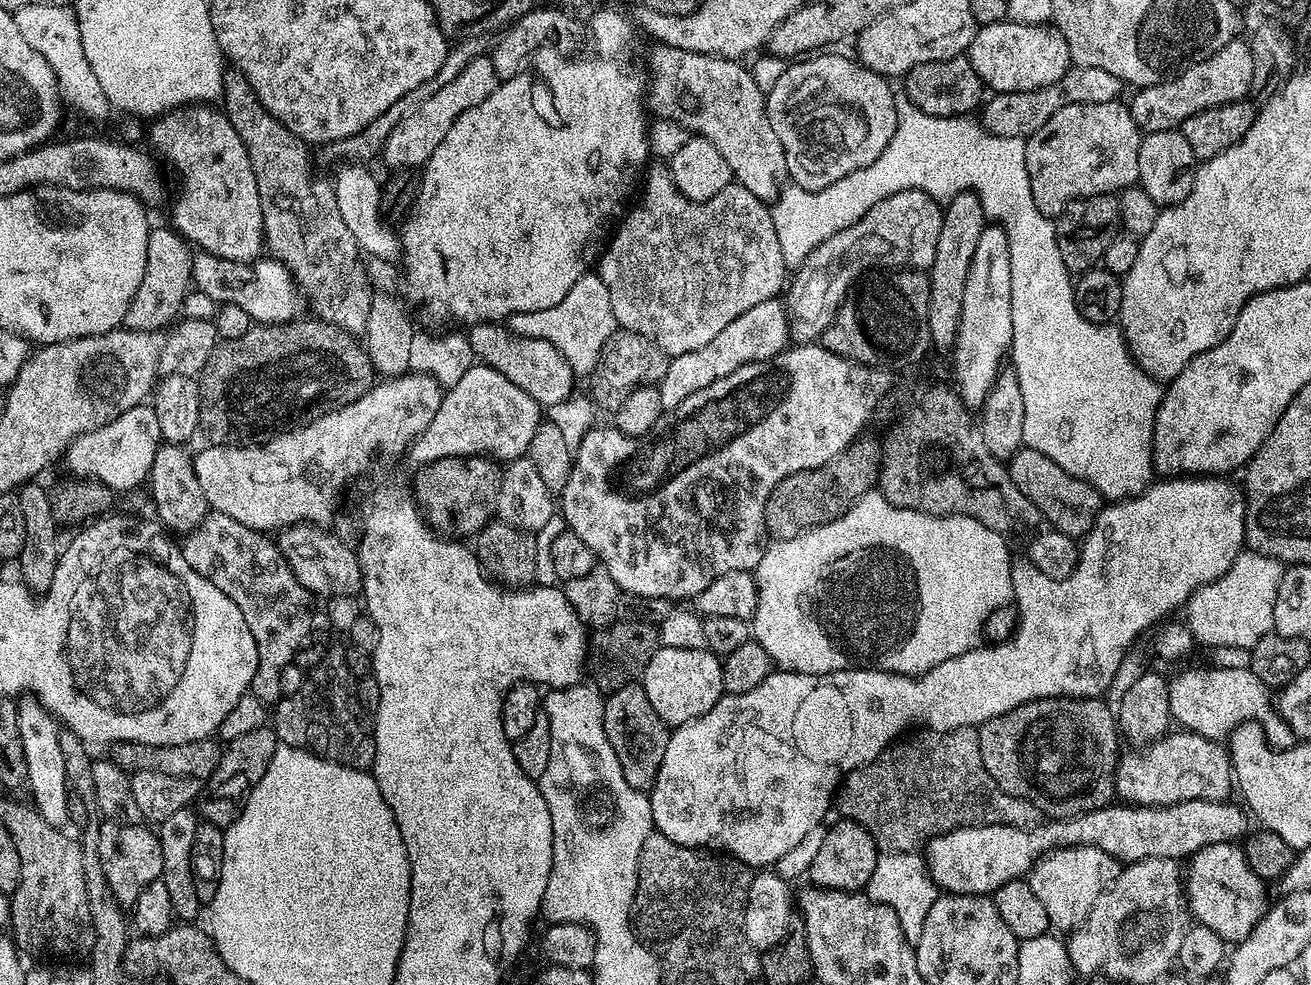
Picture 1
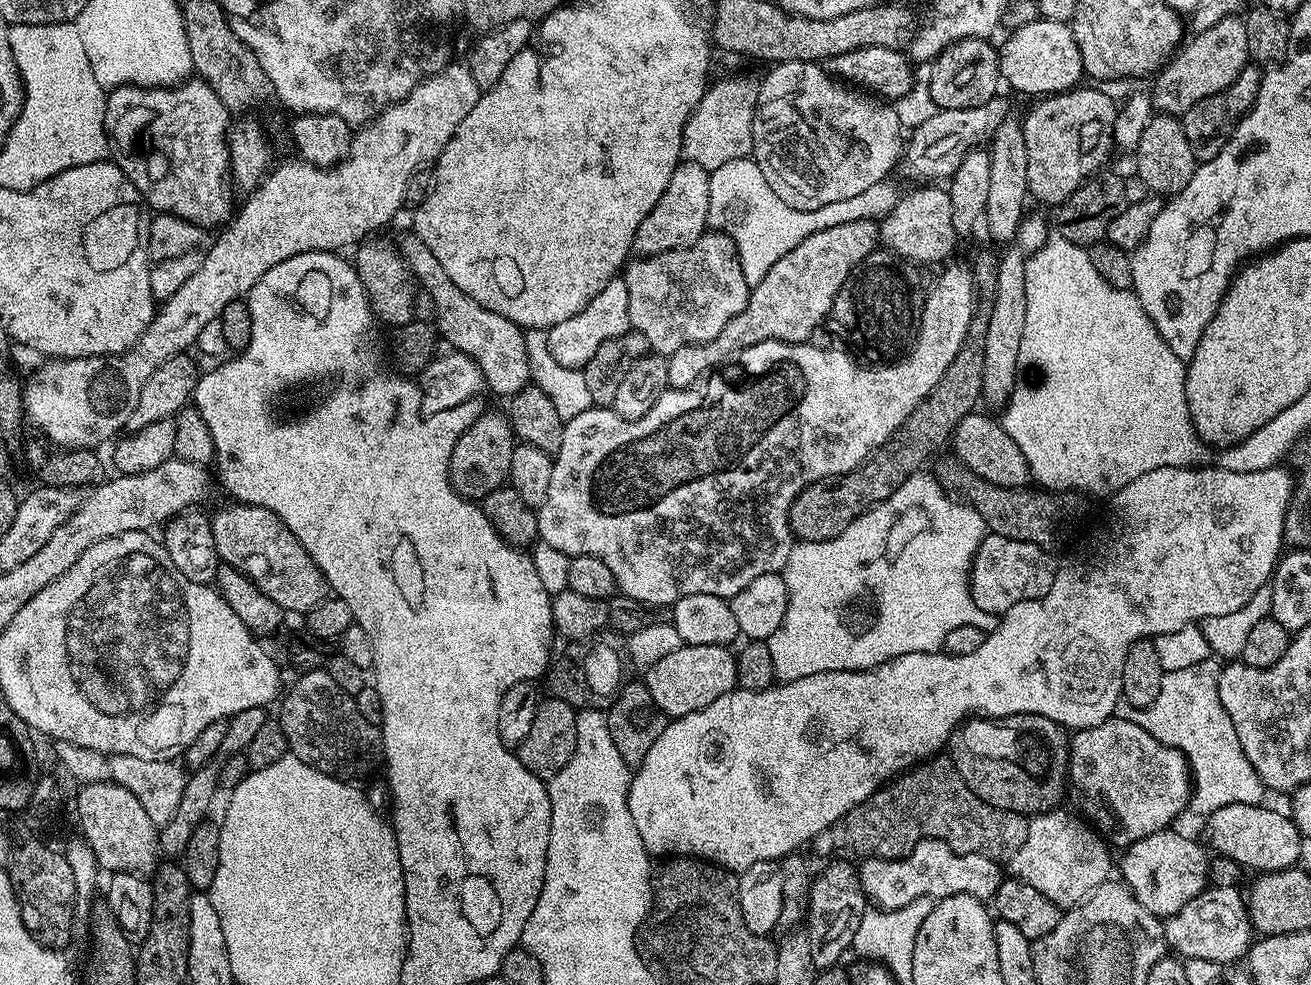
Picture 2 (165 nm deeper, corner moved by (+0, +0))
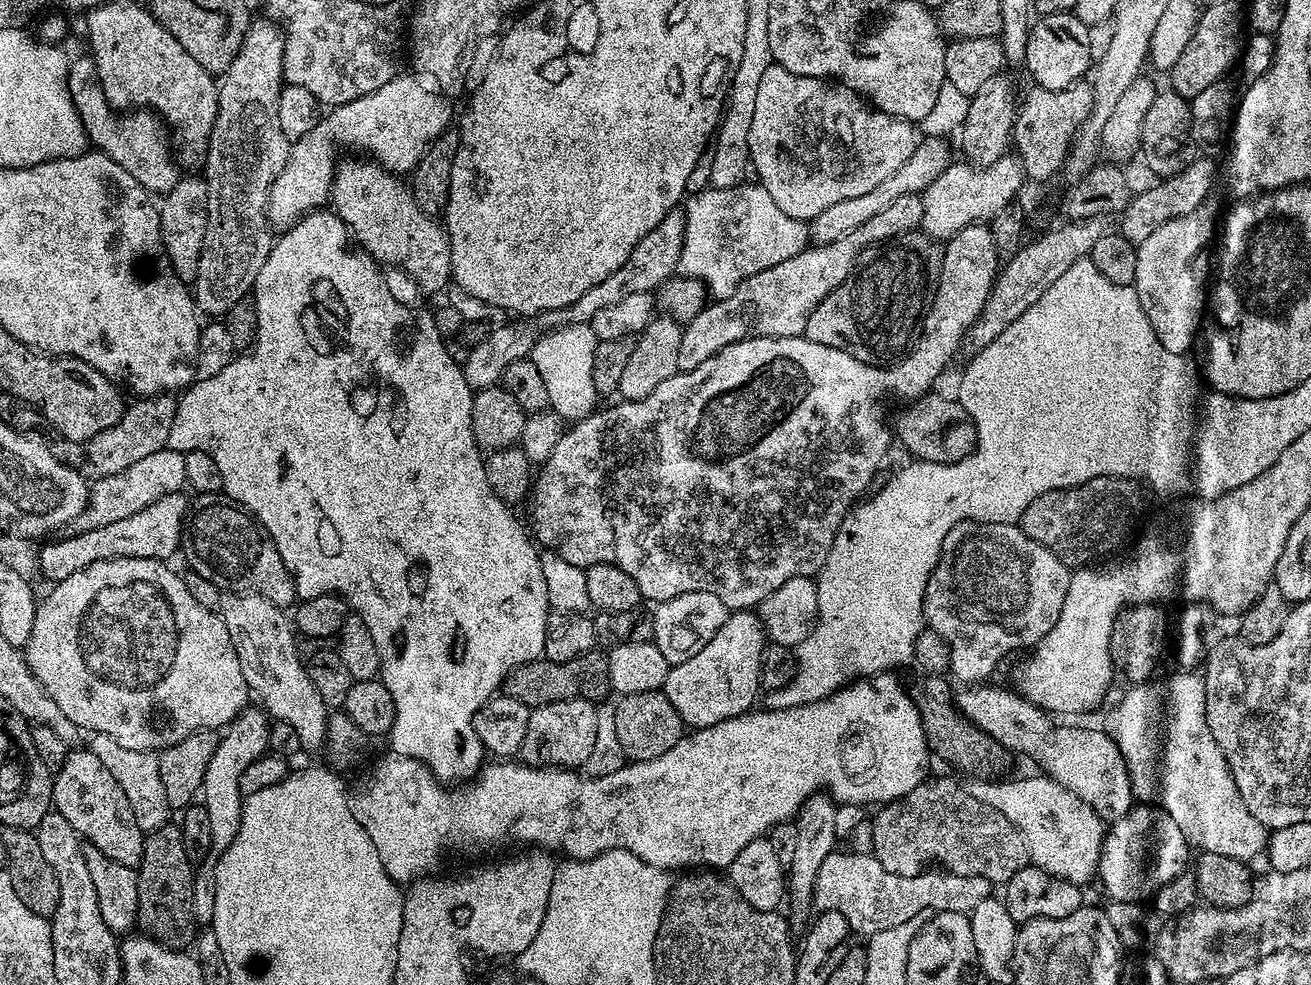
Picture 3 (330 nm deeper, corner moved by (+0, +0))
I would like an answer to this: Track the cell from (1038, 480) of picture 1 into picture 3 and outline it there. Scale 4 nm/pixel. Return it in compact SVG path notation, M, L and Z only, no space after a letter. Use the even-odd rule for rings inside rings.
M933 390L927 396L919 396L911 401L896 416L894 420L894 436L904 443L909 457L916 460L929 460L939 464L953 464L966 459L976 448L978 425L972 421L970 414L960 405L959 399L947 400L939 396L939 391Z

